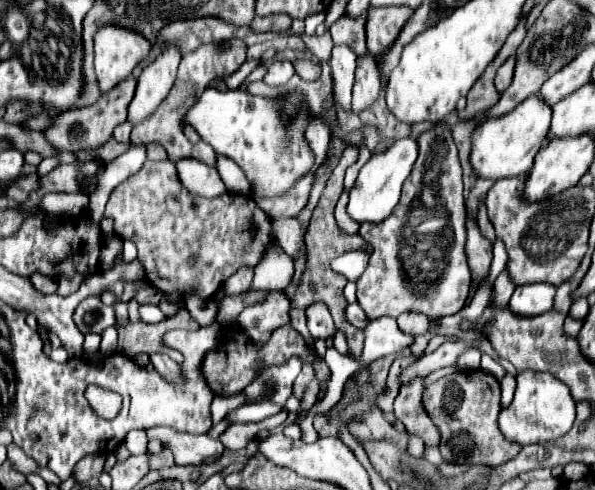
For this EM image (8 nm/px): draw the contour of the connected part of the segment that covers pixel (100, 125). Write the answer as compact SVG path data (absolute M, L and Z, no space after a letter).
M129 75L129 79L123 79L123 83L117 83L111 91L103 93L97 103L85 109L69 109L61 115L53 117L53 125L45 131L45 137L61 151L79 151L79 149L95 149L103 145L107 139L111 139L113 129L127 119L127 107L135 95L137 79Z

